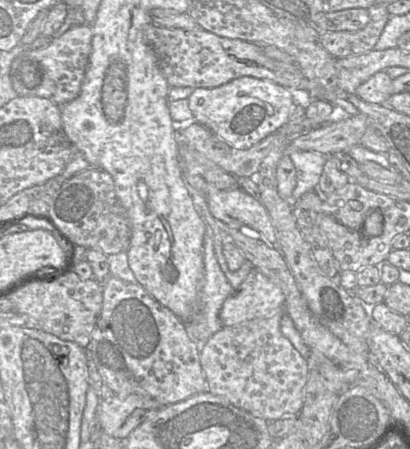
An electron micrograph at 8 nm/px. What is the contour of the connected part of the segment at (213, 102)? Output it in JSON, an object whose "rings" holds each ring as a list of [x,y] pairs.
{"rings":[[[243,76],[215,88],[195,88],[187,98],[194,120],[236,149],[249,149],[285,125],[295,103],[290,91],[268,79]]]}

